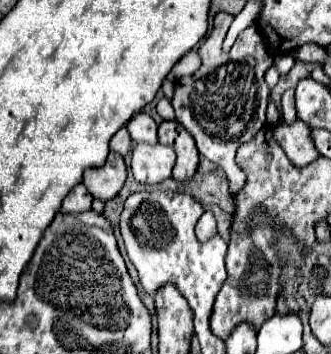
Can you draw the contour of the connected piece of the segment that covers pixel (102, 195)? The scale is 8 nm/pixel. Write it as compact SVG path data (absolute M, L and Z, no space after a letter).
M111 151L107 157L107 163L103 167L85 169L83 185L89 189L89 193L95 199L109 201L121 191L125 177L127 177L127 171L125 171L123 157Z

